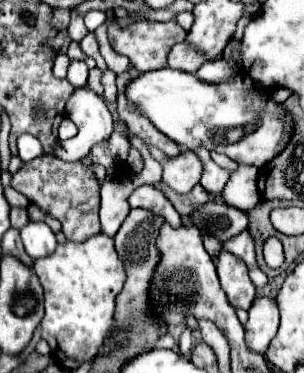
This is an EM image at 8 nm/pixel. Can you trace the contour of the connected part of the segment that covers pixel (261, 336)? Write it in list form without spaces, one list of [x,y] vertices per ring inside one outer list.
[[[261,297],[249,309],[249,321],[245,325],[245,341],[253,353],[263,355],[267,345],[275,337],[279,327],[279,309],[275,299]]]

